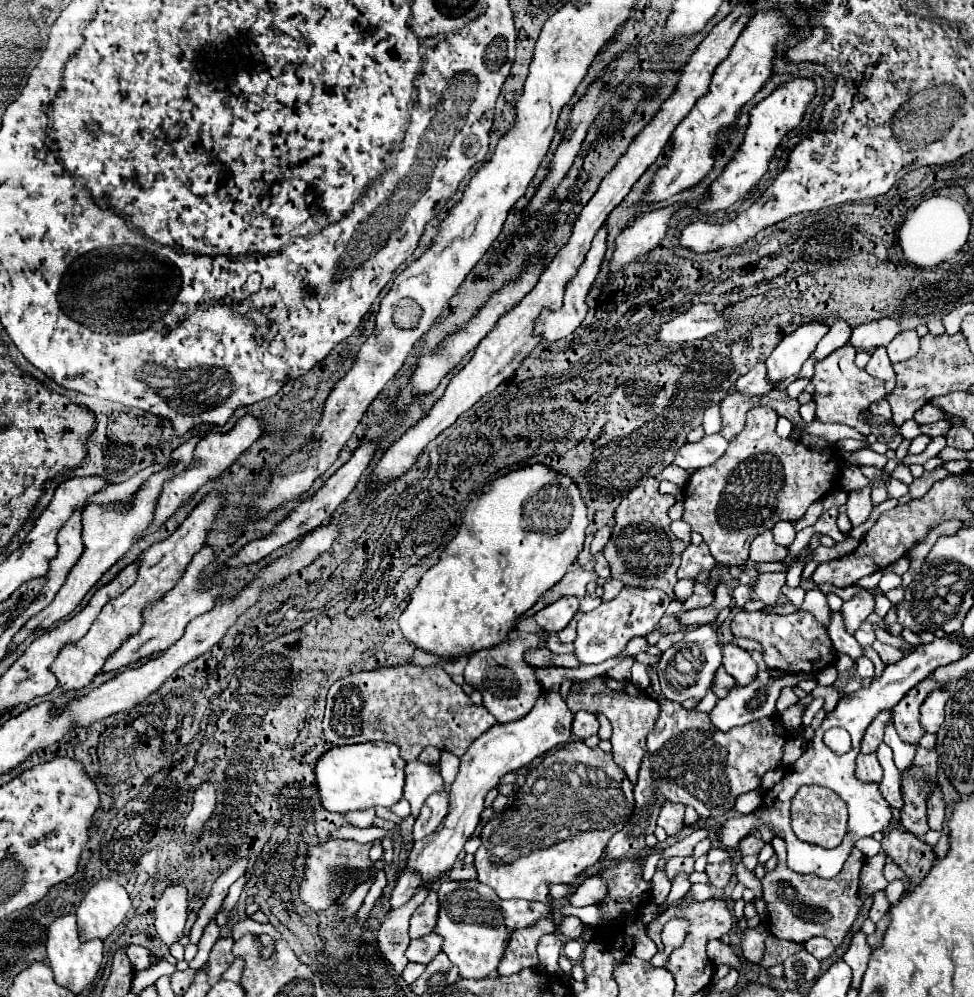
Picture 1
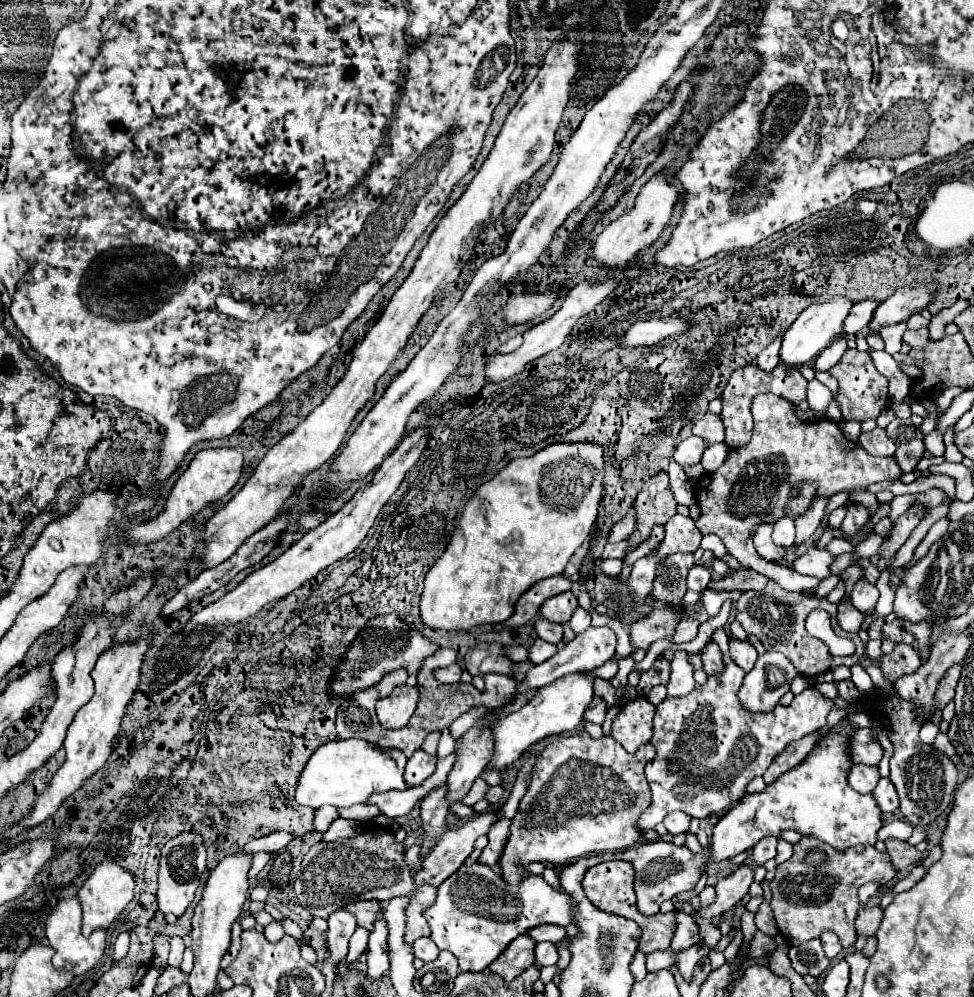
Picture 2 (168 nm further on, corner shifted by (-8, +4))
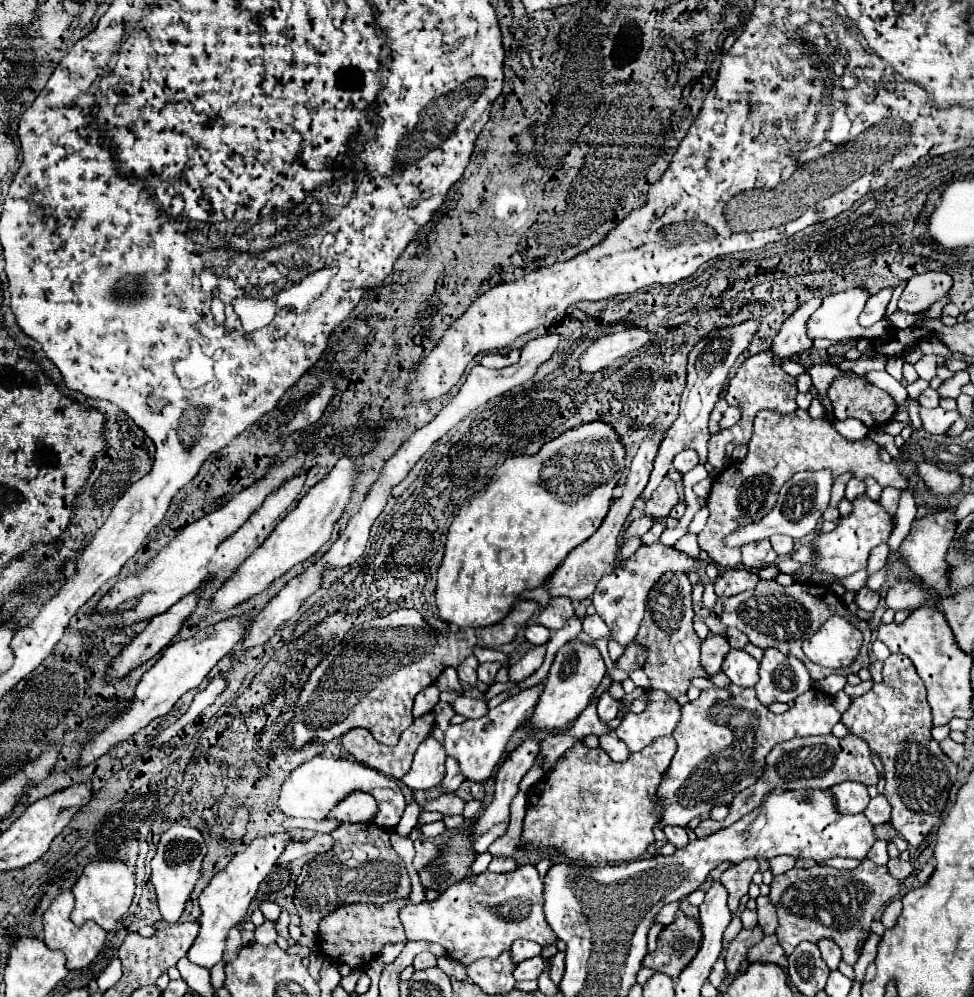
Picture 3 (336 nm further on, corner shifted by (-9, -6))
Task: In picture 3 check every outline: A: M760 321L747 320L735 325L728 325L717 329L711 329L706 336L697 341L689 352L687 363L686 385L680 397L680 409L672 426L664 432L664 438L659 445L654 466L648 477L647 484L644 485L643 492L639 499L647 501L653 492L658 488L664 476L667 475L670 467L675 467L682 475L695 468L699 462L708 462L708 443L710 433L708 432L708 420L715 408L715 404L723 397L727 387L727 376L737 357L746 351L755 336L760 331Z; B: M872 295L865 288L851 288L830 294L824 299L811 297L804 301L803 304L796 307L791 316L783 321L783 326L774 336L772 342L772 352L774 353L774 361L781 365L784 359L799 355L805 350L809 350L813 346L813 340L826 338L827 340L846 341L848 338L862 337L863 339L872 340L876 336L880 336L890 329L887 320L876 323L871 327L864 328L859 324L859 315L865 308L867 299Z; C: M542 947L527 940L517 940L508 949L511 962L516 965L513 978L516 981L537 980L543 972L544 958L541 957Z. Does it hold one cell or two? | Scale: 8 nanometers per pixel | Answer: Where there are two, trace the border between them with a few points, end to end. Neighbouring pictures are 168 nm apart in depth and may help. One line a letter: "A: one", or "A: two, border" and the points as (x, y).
A: two, border (700, 461), (697, 454), (691, 448), (686, 448), (682, 449), (672, 459), (672, 466)
B: two, border (822, 299), (808, 317), (806, 324), (806, 332), (812, 340)
C: two, border (540, 955), (524, 959), (516, 965)

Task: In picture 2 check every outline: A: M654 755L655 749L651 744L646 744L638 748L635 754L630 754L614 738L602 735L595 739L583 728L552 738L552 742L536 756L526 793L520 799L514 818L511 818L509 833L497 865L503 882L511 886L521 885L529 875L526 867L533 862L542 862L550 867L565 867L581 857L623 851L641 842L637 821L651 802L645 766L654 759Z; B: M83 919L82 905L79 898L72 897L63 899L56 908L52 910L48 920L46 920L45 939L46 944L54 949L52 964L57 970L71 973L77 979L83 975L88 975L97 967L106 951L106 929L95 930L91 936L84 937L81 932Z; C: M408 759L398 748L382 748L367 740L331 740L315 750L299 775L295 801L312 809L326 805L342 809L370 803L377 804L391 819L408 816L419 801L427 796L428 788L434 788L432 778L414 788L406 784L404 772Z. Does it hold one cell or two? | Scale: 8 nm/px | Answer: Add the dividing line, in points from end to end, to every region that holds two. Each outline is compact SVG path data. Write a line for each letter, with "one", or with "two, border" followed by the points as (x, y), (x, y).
A: one
B: one
C: two, border (408, 787), (402, 790), (391, 789), (373, 794), (368, 799), (369, 802)

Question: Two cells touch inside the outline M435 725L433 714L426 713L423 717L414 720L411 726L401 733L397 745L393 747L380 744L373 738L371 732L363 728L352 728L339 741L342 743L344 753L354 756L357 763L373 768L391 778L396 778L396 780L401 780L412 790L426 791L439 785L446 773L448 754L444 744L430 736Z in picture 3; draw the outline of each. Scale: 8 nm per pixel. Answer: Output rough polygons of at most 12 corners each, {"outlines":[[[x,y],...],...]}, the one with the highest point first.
{"outlines":[[[426,713],[401,733],[380,744],[352,728],[339,741],[357,763],[400,780],[436,722]],[[429,735],[400,780],[416,791],[445,777],[444,744]]]}

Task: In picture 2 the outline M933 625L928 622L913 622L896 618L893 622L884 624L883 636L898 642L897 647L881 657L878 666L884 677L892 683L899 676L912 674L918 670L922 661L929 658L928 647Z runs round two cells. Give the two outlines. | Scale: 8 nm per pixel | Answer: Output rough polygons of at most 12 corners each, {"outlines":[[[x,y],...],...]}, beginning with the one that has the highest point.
{"outlines":[[[896,618],[886,639],[911,644],[926,661],[933,625]],[[900,642],[878,666],[893,683],[918,670],[921,655]]]}

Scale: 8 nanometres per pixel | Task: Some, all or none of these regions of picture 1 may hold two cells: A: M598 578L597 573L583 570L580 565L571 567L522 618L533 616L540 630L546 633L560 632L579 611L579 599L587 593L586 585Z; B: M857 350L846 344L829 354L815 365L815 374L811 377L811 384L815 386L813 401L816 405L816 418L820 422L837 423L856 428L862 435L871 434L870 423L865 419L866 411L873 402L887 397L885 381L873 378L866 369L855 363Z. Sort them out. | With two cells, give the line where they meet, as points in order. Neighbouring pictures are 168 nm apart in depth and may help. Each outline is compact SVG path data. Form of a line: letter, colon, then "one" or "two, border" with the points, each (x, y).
A: two, border (579, 598), (574, 595), (564, 595), (542, 607), (533, 616)
B: one

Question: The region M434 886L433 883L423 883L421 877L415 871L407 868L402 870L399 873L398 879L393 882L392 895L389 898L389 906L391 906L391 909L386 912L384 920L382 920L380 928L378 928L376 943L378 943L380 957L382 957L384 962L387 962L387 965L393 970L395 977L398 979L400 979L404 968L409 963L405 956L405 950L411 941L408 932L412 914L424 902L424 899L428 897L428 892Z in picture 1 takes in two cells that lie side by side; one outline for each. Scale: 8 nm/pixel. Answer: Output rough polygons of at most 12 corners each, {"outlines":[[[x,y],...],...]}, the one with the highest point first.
{"outlines":[[[405,868],[394,880],[389,906],[410,901],[421,877]],[[433,883],[391,907],[378,928],[380,957],[400,979],[409,963],[409,924]]]}

